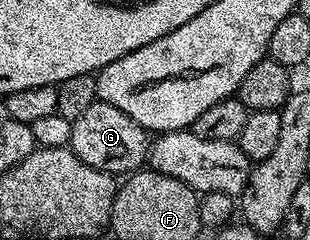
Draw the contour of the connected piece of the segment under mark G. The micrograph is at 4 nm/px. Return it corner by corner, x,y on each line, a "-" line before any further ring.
96,99
84,114
72,121
69,149
88,166
111,174
129,174
139,171
147,163
152,140
145,128
141,128
124,110
108,106
108,102

